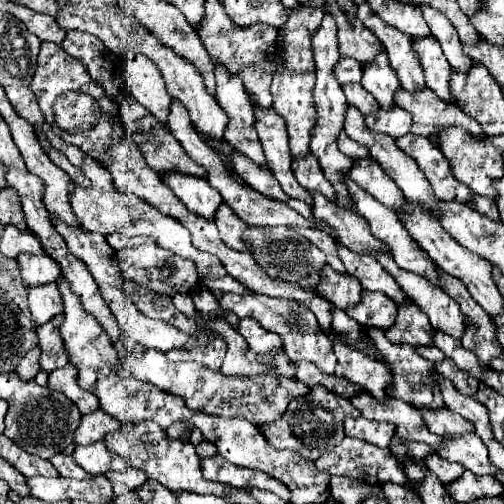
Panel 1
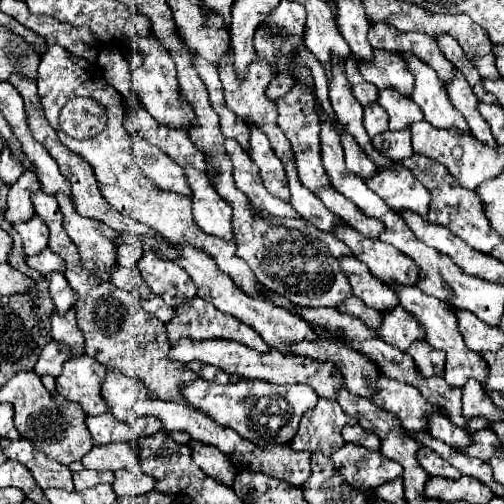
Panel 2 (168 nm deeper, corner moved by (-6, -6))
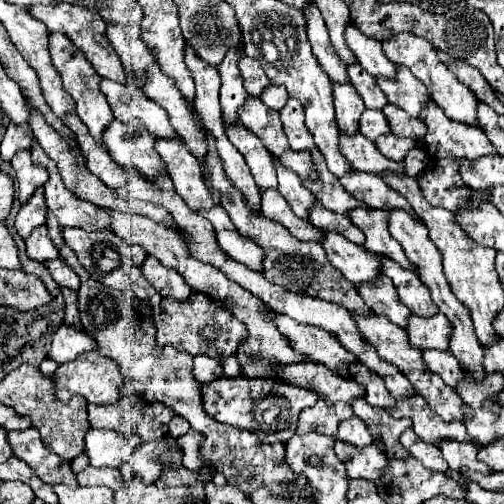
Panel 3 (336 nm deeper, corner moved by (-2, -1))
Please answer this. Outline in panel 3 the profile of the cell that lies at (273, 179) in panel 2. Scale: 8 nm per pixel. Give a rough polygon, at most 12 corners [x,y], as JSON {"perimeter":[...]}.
{"perimeter":[[275,164],[279,192],[299,218],[309,220],[313,194],[293,170]]}

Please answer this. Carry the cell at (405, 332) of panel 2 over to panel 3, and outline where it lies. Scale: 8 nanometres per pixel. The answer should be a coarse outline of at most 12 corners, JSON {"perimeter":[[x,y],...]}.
{"perimeter":[[445,314],[407,324],[411,346],[447,350],[453,326]]}

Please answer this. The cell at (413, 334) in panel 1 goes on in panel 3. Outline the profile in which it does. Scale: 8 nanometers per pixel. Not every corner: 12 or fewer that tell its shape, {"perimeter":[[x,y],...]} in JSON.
{"perimeter":[[423,350],[433,374],[457,388],[465,378],[457,358],[447,350]]}

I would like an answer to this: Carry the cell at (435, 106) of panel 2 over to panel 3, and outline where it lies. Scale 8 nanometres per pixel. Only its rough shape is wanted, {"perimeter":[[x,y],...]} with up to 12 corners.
{"perimeter":[[423,110],[429,166],[417,176],[431,206],[491,202],[467,188],[459,160],[493,156],[489,138]]}

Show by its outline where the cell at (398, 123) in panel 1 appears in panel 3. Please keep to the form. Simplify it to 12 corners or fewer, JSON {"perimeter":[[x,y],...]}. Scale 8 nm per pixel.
{"perimeter":[[393,134],[375,140],[385,158],[403,162],[415,146],[413,138],[397,138]]}

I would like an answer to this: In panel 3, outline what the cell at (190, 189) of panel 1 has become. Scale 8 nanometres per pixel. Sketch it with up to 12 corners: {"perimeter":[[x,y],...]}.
{"perimeter":[[139,122],[103,130],[111,158],[153,176],[165,172],[155,138]]}

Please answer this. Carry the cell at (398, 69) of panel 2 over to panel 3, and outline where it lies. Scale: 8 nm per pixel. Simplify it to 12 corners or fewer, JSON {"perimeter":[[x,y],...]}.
{"perimeter":[[405,66],[377,78],[391,104],[419,118],[427,88]]}

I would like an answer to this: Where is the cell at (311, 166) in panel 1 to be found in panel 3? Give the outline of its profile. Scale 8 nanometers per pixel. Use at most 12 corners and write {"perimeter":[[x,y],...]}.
{"perimeter":[[357,208],[353,224],[367,238],[365,248],[417,272],[387,230],[383,210]]}

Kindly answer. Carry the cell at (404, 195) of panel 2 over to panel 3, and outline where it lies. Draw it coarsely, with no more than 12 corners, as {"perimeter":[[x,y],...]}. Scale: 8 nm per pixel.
{"perimeter":[[361,134],[343,138],[339,150],[355,170],[403,174],[401,162],[383,158]]}

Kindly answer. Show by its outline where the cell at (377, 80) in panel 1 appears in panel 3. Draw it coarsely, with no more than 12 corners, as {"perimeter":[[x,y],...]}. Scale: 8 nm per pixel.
{"perimeter":[[387,104],[383,114],[391,132],[401,138],[423,138],[427,128],[397,106]]}

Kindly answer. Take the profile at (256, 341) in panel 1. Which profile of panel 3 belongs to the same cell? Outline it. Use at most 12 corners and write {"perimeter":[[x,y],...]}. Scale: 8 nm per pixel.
{"perimeter":[[201,292],[153,308],[159,346],[225,360],[247,338]]}

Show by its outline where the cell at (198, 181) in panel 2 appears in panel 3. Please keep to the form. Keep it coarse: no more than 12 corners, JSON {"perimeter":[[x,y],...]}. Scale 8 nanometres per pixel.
{"perimeter":[[155,138],[177,194],[191,210],[215,206],[197,158]]}

